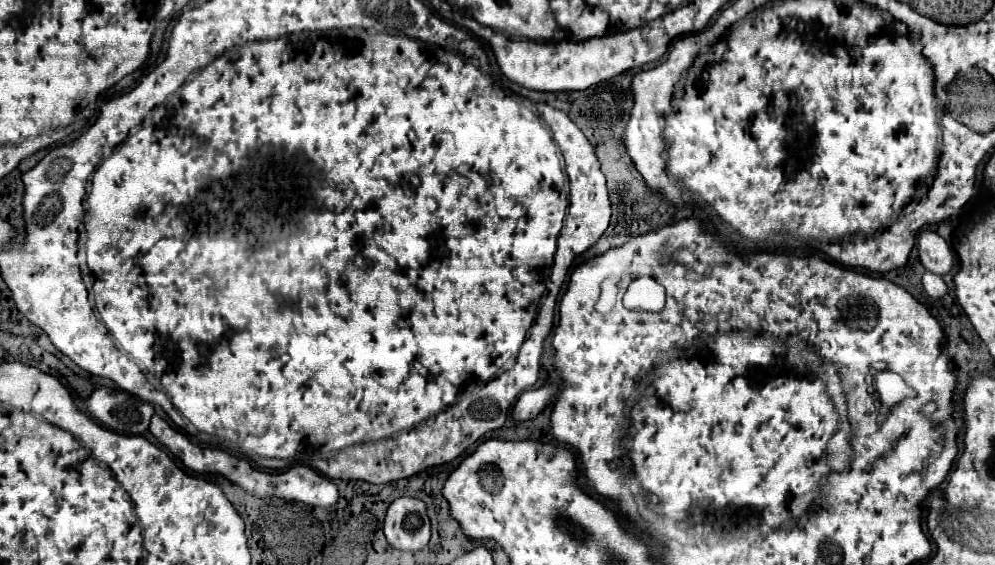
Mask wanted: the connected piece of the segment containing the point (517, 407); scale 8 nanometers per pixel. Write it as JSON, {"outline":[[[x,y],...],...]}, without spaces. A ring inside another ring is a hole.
{"outline":[[[545,385],[541,389],[531,389],[531,391],[525,391],[517,403],[513,405],[513,411],[511,411],[511,417],[515,421],[527,421],[527,419],[533,419],[537,417],[543,407],[549,403],[551,397],[555,397],[557,393],[557,387],[555,385]]]}

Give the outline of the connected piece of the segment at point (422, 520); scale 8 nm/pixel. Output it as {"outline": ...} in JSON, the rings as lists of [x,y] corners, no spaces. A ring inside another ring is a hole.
{"outline":[[[397,497],[385,511],[383,531],[387,541],[397,549],[423,549],[431,537],[427,505],[417,497]]]}

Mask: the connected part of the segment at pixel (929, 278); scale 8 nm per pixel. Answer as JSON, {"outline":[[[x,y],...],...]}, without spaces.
{"outline":[[[927,271],[927,273],[923,275],[923,287],[925,287],[927,295],[933,297],[933,299],[939,299],[939,297],[943,297],[943,295],[947,293],[947,285],[945,285],[945,281],[941,279],[941,275],[935,275],[935,273],[931,273],[931,271]]]}

